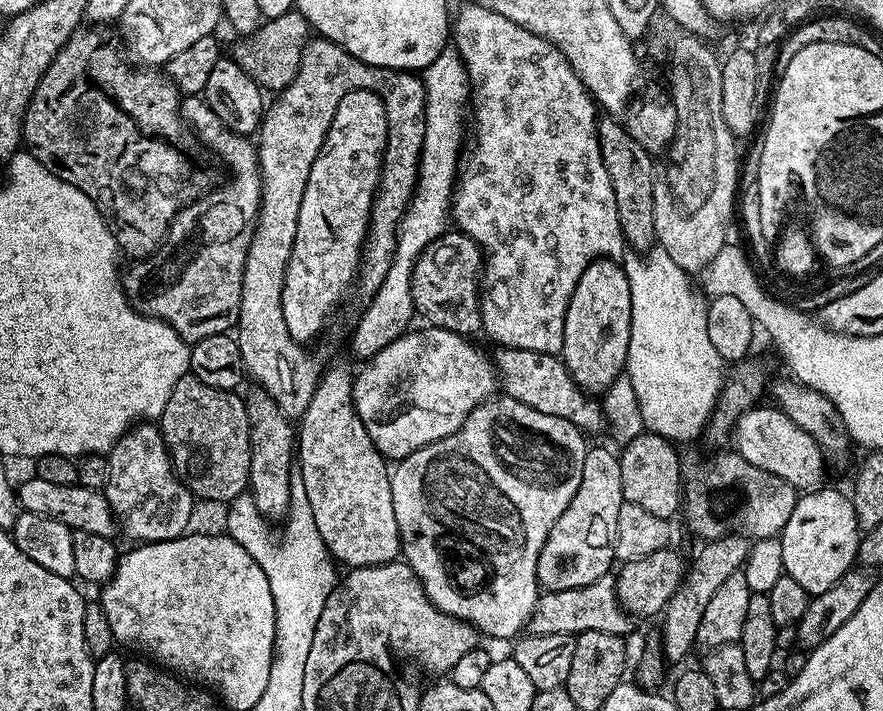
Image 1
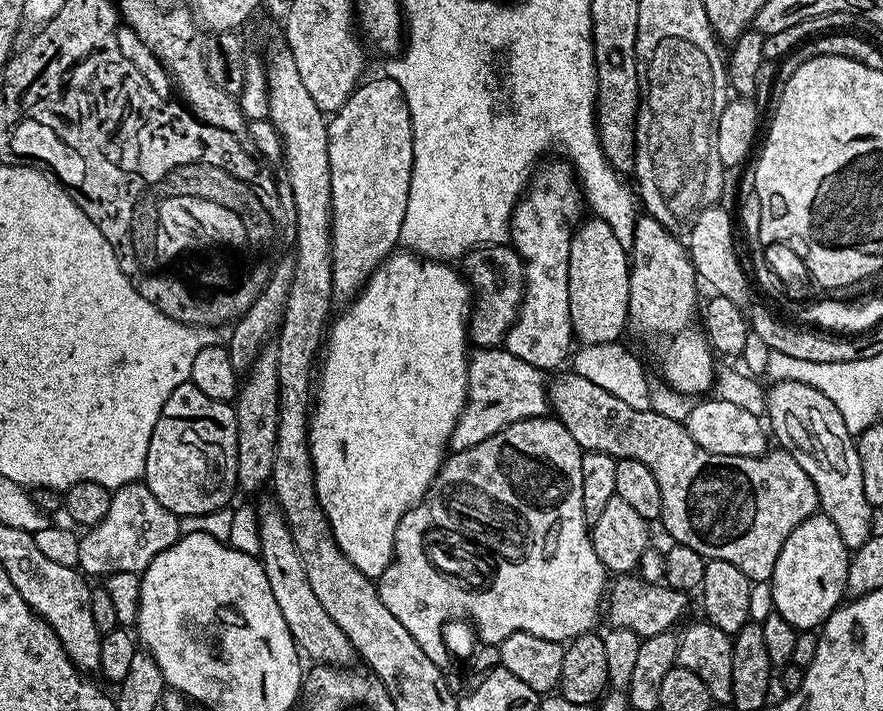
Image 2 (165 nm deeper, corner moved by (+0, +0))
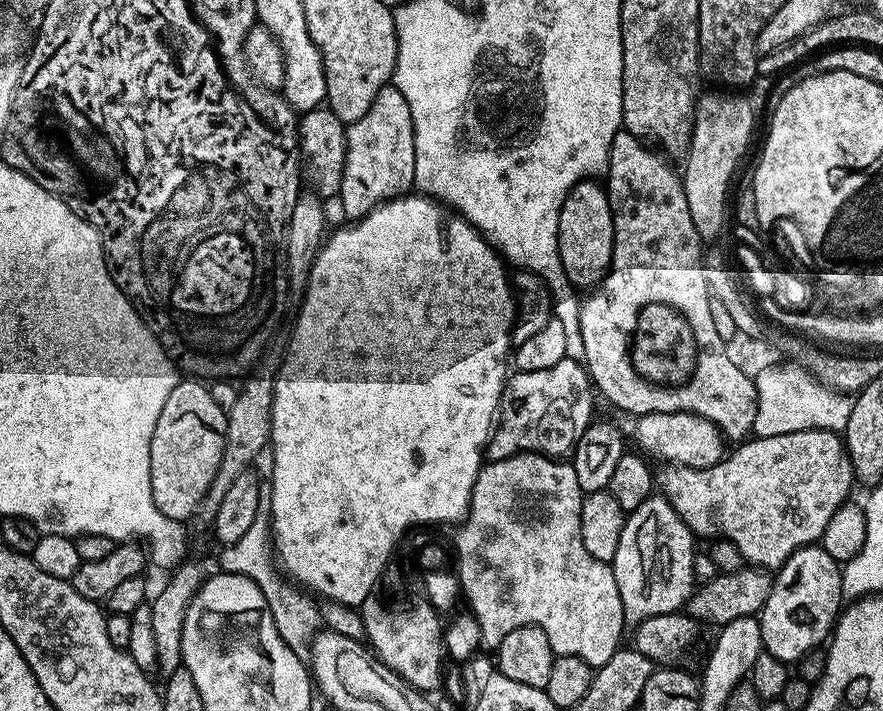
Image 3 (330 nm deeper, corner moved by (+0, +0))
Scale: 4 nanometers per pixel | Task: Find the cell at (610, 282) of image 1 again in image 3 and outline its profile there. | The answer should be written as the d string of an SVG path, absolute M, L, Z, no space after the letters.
M595 179L580 180L562 202L558 218L558 250L564 267L564 278L576 288L592 290L612 267L614 218L603 183Z

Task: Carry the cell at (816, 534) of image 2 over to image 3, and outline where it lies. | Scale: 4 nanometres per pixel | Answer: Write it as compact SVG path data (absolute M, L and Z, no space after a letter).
M819 543L808 544L804 548L794 550L794 554L790 554L790 558L786 558L786 562L775 573L770 598L766 598L766 606L758 614L764 643L763 651L769 652L783 664L792 666L805 654L813 652L829 639L842 611L840 600L845 599L840 577L841 571L841 565Z

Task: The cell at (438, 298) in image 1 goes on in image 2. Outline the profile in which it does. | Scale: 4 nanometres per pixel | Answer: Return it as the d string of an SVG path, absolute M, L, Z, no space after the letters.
M489 244L486 248L474 248L463 257L462 275L468 281L474 297L474 307L468 317L468 338L476 348L498 348L503 345L512 323L520 313L520 304L524 300L524 260L515 248L508 244Z

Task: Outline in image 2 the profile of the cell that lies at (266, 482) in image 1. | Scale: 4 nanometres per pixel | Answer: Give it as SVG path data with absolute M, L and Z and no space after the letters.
M268 500L258 511L258 534L260 535L260 565L266 570L266 582L270 582L270 590L274 593L274 602L278 602L278 610L282 610L282 618L286 618L286 626L294 638L297 649L305 657L308 656L320 666L348 666L353 663L352 643L342 634L338 622L326 614L322 602L314 595L310 581L306 579L306 569L302 566L302 558L298 554L298 546L294 546L292 527L286 522L275 501Z

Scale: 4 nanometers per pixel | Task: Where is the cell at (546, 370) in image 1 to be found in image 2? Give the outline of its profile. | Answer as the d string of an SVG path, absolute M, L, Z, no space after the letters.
M571 370L564 371L556 374L561 374L561 376L556 376L553 380L551 377L548 384L548 402L555 419L563 422L566 430L570 430L574 442L578 442L578 446L584 452L601 452L615 456L617 460L633 460L634 462L642 462L642 466L650 466L650 474L654 474L654 478L658 481L658 490L662 490L662 525L664 524L665 530L673 536L671 539L675 543L690 546L690 550L703 556L705 561L725 560L731 562L732 565L738 566L738 570L742 570L742 574L746 574L748 579L753 582L771 581L774 574L774 562L778 562L778 554L782 550L786 538L790 538L790 530L794 530L794 526L798 526L806 518L817 515L818 512L815 486L810 480L809 474L806 474L806 471L798 466L798 462L783 450L769 450L761 457L710 454L710 450L702 450L702 446L698 446L698 442L694 442L694 438L681 421L666 418L651 410L634 410L634 406L626 406L626 402L622 402L622 398L614 398L614 394L610 394L610 390L602 390L602 386L590 382L590 378L582 378L582 374Z

